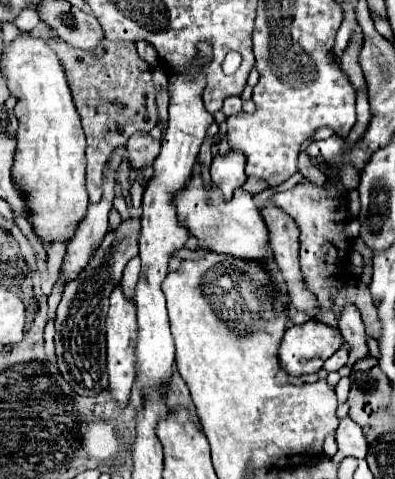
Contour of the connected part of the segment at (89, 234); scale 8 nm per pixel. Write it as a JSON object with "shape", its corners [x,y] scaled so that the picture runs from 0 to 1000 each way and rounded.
{"shape":[[[291,324],[271,340],[276,365],[266,370],[266,382],[261,382],[261,415],[251,424],[225,428],[225,441],[220,441],[210,466],[200,470],[200,482],[190,486],[185,503],[170,516],[170,532],[165,532],[159,553],[154,553],[159,595],[195,582],[195,574],[225,549],[230,532],[246,524],[251,503],[271,486],[271,453],[276,453],[286,411],[291,411],[291,403],[286,403],[286,395],[291,395],[291,357],[296,357],[301,340],[306,340],[306,324]]]}

